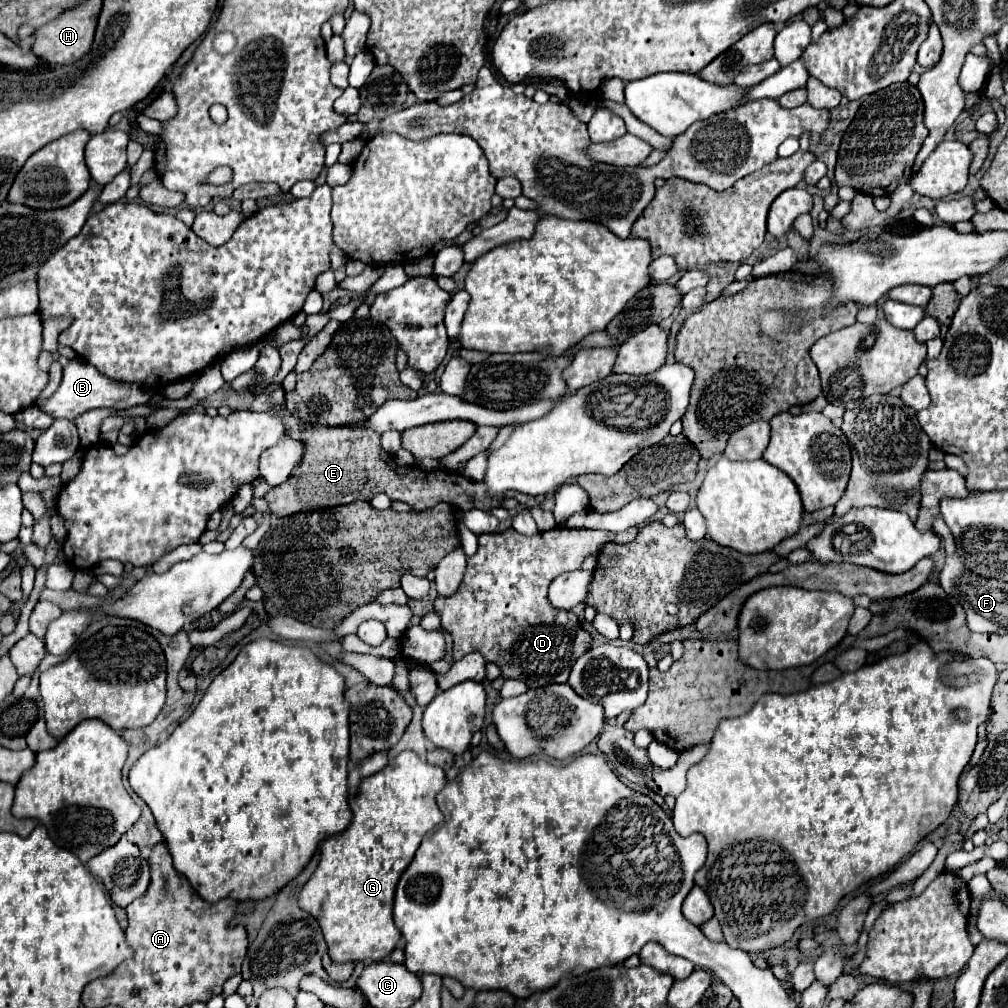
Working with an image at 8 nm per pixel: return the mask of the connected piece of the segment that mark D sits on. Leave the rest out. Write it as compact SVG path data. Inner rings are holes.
M556 527L534 537L520 535L514 529L480 535L478 551L468 559L458 591L434 601L441 627L453 639L452 661L478 651L486 661L496 663L506 679L524 681L534 689L566 683L572 663L590 649L592 635L582 629L572 611L560 611L548 603L548 585L558 575L580 569L584 559L600 551L608 541L630 543L636 533L638 527L622 533Z

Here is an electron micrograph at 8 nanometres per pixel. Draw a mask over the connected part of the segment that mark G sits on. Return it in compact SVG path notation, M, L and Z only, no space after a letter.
M402 751L392 763L388 763L376 775L366 777L360 783L356 797L350 797L350 809L354 819L350 827L338 835L324 841L320 849L320 861L308 883L298 895L298 905L308 911L318 923L328 943L328 955L336 963L344 961L384 961L390 957L392 949L398 945L402 933L398 931L392 909L394 909L394 889L400 875L414 859L414 853L422 837L442 823L442 813L434 801L438 791L446 785L446 775L440 767L422 761L412 751Z

